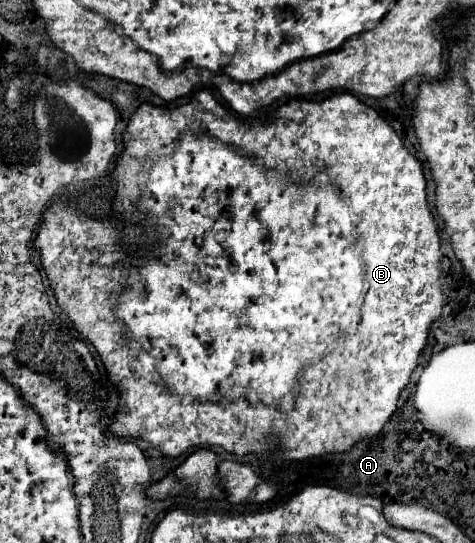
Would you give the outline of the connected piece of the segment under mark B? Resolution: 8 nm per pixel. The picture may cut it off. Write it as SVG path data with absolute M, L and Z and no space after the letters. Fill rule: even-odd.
M204 88L204 89L202 89L202 91L197 91L197 92L196 92L196 94L194 94L194 96L192 96L192 99L191 99L191 100L190 100L190 102L188 102L188 103L187 103L187 104L184 104L184 106L180 106L180 108L169 108L169 107L167 107L167 106L166 106L166 107L165 107L165 106L152 106L152 104L142 104L142 106L139 106L139 107L138 107L138 110L136 110L136 112L134 112L134 114L132 114L132 118L130 118L130 122L128 122L128 126L126 126L126 130L124 130L124 146L126 146L126 148L124 148L124 152L122 152L122 156L120 156L120 160L118 160L118 168L116 168L116 170L113 170L113 171L112 171L112 172L111 172L111 179L112 179L112 182L113 182L113 193L112 193L112 198L114 198L114 199L111 199L111 201L110 201L110 202L111 202L111 204L110 204L110 209L109 209L109 214L108 214L108 215L109 215L109 216L108 216L108 219L103 219L103 218L107 218L107 217L102 217L102 216L95 216L95 215L92 215L92 214L89 214L89 213L86 213L86 212L84 212L84 211L82 211L82 210L80 210L80 209L79 209L79 208L78 208L78 206L77 206L77 203L78 203L78 202L77 202L77 201L78 201L78 199L79 199L79 198L80 198L80 197L81 197L81 196L82 196L82 195L83 195L83 193L82 193L82 192L81 192L81 191L76 191L76 192L73 192L73 193L70 193L70 194L65 194L65 195L62 195L62 196L60 196L60 197L59 197L59 198L58 198L58 199L56 199L56 202L54 202L54 204L51 204L51 205L50 205L50 207L49 207L49 208L48 208L48 209L47 209L47 210L46 210L46 212L44 212L44 224L42 224L42 228L40 228L40 232L38 232L38 238L36 238L36 250L38 250L38 252L40 252L40 254L42 254L42 266L44 266L44 270L46 270L46 276L48 276L48 280L50 280L50 288L52 288L52 290L54 290L54 296L56 296L56 302L58 302L58 306L60 306L60 308L62 308L62 310L64 310L64 312L66 312L66 314L68 314L68 318L70 318L70 320L72 320L72 322L74 322L74 328L76 328L76 330L78 330L78 332L80 332L80 334L84 334L84 338L86 338L86 340L88 340L88 342L92 342L92 346L94 346L94 348L96 348L96 352L98 352L98 354L100 354L100 358L102 358L102 362L104 362L104 366L106 366L106 372L108 372L108 378L110 378L110 382L114 382L114 384L116 384L116 386L118 386L118 388L120 388L120 408L118 408L118 412L116 412L116 416L114 416L114 418L112 418L112 422L110 422L110 426L108 426L108 428L110 428L110 432L112 432L112 434L114 434L114 436L132 436L132 438L142 438L142 440L148 440L148 442L150 442L150 444L152 444L152 446L156 446L156 448L158 448L158 450L160 450L160 452L162 452L162 454L164 454L164 456L170 456L170 458L176 458L176 456L180 456L180 454L182 454L182 452L184 452L184 450L188 450L188 448L190 448L190 446L224 446L224 448L226 448L226 450L228 450L228 452L234 452L234 454L238 454L238 456L244 456L244 454L248 454L248 452L254 452L254 454L258 454L258 456L260 456L260 458L266 458L266 452L268 452L268 450L272 450L272 448L274 448L274 444L276 444L276 440L278 440L278 442L282 442L282 456L280 456L280 458L278 458L278 464L282 464L282 462L290 462L290 460L304 460L304 458L310 458L310 456L322 456L322 454L330 454L330 452L346 452L346 450L350 450L350 448L352 448L352 446L354 446L354 444L356 444L356 442L358 442L358 440L362 440L362 438L368 438L368 436L376 436L376 434L378 434L378 432L380 432L380 430L382 430L382 426L384 426L384 424L386 424L386 422L388 422L388 420L390 420L390 416L392 416L392 414L394 414L394 410L396 410L396 402L398 402L398 394L400 394L400 390L402 390L402 388L404 388L404 386L406 386L406 384L408 384L408 378L410 378L410 374L412 374L412 370L414 370L414 368L416 368L416 364L418 364L418 356L420 356L420 352L422 352L422 350L424 350L424 346L426 346L426 336L428 336L428 332L430 332L430 326L432 326L432 322L434 322L434 320L438 320L438 316L440 316L440 312L442 312L442 288L440 288L440 258L442 258L442 254L440 254L440 238L438 238L438 228L436 228L436 222L434 222L434 216L432 216L432 214L430 214L430 210L428 210L428 204L426 204L426 180L424 180L424 174L422 174L422 164L420 164L420 162L418 162L418 160L416 160L416 158L414 158L414 156L412 156L412 154L408 154L408 150L406 150L406 148L404 148L404 146L402 146L402 140L400 140L400 138L398 138L398 136L396 136L396 132L394 132L394 130L392 130L392 128L390 128L390 126L388 126L388 122L386 122L386 120L384 120L384 118L382 118L382 116L380 116L380 114L378 114L378 112L376 112L376 110L372 110L372 108L370 108L370 106L366 106L366 104L362 104L362 102L360 102L360 100L358 100L358 98L356 98L356 96L352 96L352 94L348 94L348 92L342 92L342 94L332 94L332 96L328 96L328 98L324 98L324 100L320 100L320 102L308 102L308 100L288 100L288 102L286 102L286 104L282 104L282 106L280 106L280 108L278 108L278 110L276 110L276 114L272 114L272 118L270 118L270 122L268 122L268 124L262 124L262 122L254 122L254 124L248 124L248 122L244 122L244 120L242 120L242 118L238 118L238 115L237 115L237 114L236 114L236 113L235 113L235 112L232 112L232 110L231 110L231 113L230 113L230 110L229 110L229 109L228 109L228 108L227 108L227 107L226 107L226 106L224 106L224 105L222 105L222 103L221 103L221 102L218 102L218 100L216 100L216 96L214 96L214 92L212 92L212 90L210 90L210 88ZM316 174L318 174L318 182L316 182L316 184L306 184L306 182L312 182L312 180L314 180L314 176L316 176ZM125 222L127 222L127 224L128 224L128 225L129 225L129 226L132 226L132 227L135 227L135 229L136 229L136 231L135 231L135 240L133 240L133 241L132 241L132 242L127 242L127 245L131 245L131 246L137 246L137 245L136 245L136 244L135 244L135 243L137 243L137 240L138 240L138 242L139 242L139 244L138 244L138 246L137 246L137 247L131 247L131 250L130 250L130 248L128 248L128 249L127 249L127 248L126 248L126 247L124 247L124 245L122 245L122 243L121 243L121 239L122 239L122 237L123 237L123 230L124 230L124 229L125 229L125 228L126 228L126 225L125 225Z

